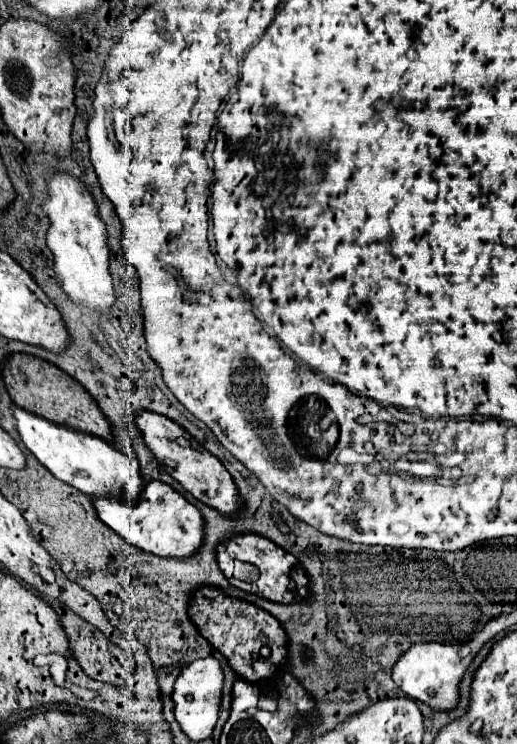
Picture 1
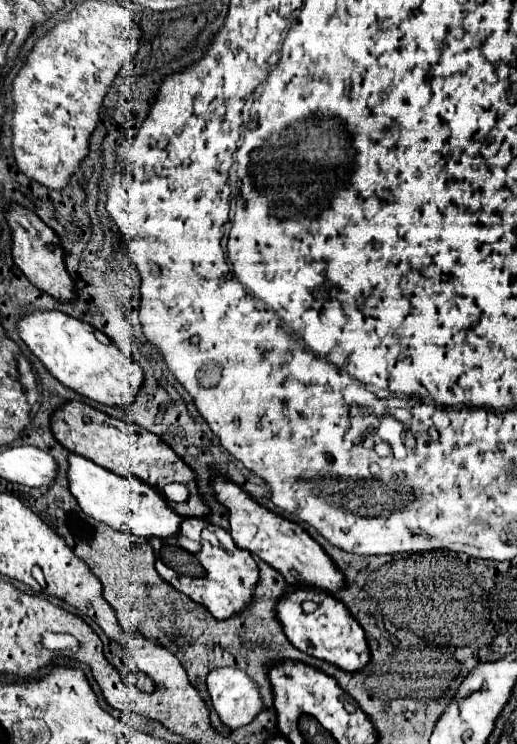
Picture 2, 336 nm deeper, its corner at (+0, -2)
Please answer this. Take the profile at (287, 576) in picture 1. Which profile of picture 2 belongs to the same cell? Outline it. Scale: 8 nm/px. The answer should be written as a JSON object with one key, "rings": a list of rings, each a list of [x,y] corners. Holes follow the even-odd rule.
{"rings":[[[290,587],[276,603],[276,617],[294,647],[300,651],[324,659],[344,671],[360,671],[370,661],[366,635],[360,623],[350,615],[340,599],[318,589]]]}

